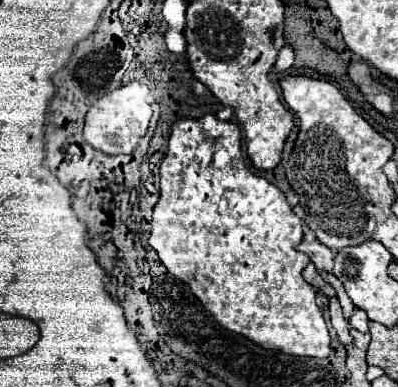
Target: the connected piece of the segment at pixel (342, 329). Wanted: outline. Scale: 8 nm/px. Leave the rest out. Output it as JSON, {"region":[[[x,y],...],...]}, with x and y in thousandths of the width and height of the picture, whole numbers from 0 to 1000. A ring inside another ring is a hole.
{"region":[[[827,767],[827,804],[832,804],[832,840],[842,845],[857,886],[862,891],[882,891],[887,871],[877,866],[877,835],[862,819],[862,804],[857,804],[857,788],[852,788],[847,767]]]}

